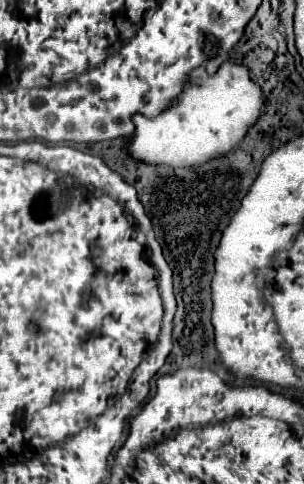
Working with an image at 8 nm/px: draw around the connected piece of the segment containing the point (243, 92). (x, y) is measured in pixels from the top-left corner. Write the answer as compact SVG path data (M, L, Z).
M223 63L215 75L207 75L203 69L197 69L191 85L181 93L177 105L153 119L133 115L135 133L131 135L129 151L135 159L149 164L185 167L205 163L211 157L225 155L245 137L247 129L257 121L263 101L259 85L251 83L245 67Z

